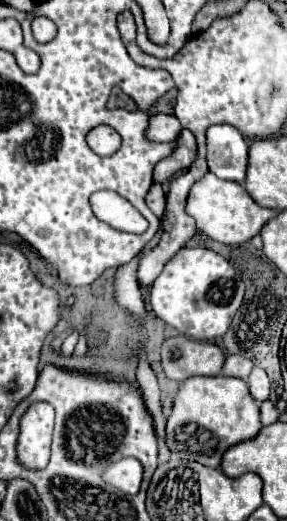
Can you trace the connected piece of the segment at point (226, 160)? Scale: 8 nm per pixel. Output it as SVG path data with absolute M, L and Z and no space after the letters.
M230 124L210 126L206 134L210 172L222 180L232 180L242 184L246 180L248 168L248 144L238 130Z

